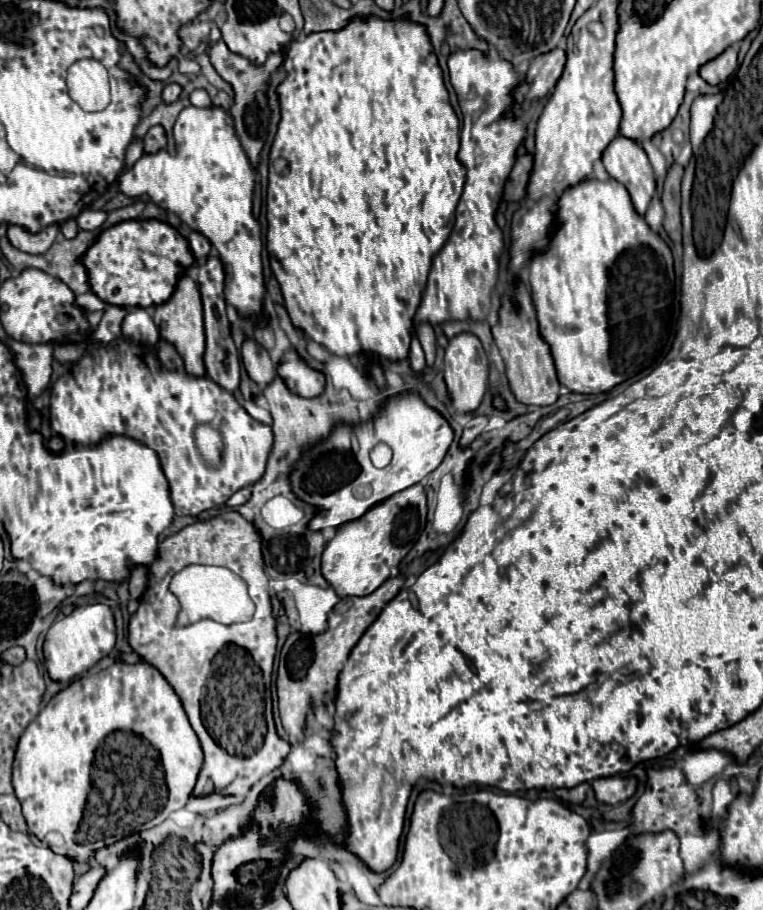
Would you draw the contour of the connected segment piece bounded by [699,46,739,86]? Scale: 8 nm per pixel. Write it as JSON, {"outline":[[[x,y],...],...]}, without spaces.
{"outline":[[[729,46],[721,56],[709,60],[705,66],[701,66],[699,74],[705,82],[717,86],[721,82],[727,81],[731,78],[739,67],[738,64],[738,53],[733,46]]]}

